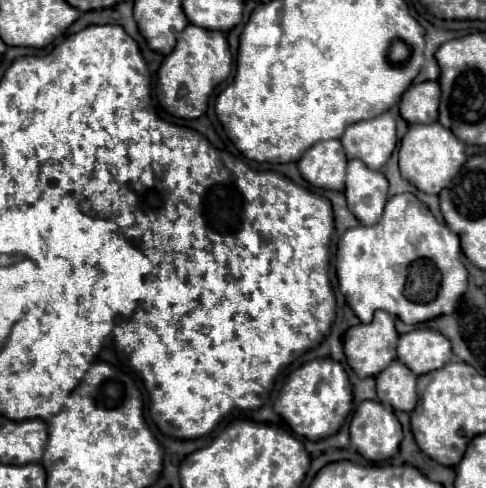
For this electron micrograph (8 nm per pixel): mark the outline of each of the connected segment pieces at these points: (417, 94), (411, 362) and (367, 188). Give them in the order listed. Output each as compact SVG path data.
M421 82L411 86L399 104L401 116L409 124L431 124L437 122L439 110L439 84L437 82Z
M417 328L399 336L397 360L409 366L409 370L417 376L445 366L451 356L451 342L431 328Z
M357 160L349 162L345 196L349 210L361 224L371 226L379 222L387 202L387 188L387 178L381 172L369 170L363 162Z

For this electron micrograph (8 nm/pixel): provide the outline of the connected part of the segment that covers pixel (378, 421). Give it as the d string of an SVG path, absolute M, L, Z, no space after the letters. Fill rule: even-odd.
M361 402L351 418L351 444L369 462L389 460L403 440L401 424L393 410L381 402Z

